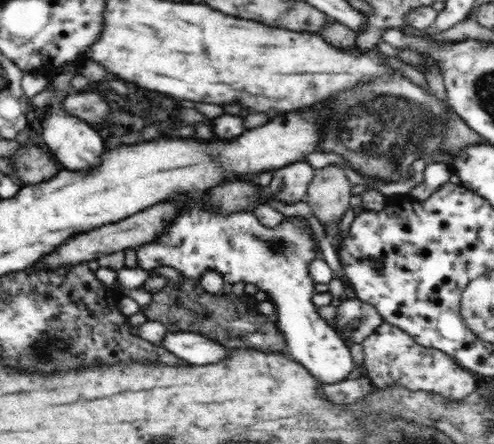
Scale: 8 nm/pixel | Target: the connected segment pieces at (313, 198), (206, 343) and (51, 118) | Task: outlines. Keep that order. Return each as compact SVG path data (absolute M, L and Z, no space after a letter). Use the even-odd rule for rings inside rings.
M334 165L315 169L304 201L321 224L331 226L336 220L342 220L342 215L352 208L350 185L344 170Z
M190 331L167 332L161 342L168 352L190 364L212 364L226 352L221 344Z
M53 105L50 110L46 109L44 112L40 126L42 126L41 142L46 144L50 152L52 152L53 158L62 165L65 171L90 174L90 172L98 170L101 166L104 139L100 137L98 130L87 122L75 116L66 115L60 106Z

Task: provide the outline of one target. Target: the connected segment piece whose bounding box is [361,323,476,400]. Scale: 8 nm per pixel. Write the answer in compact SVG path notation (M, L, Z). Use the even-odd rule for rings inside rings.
M380 324L361 344L366 374L372 384L388 384L388 380L400 380L400 384L406 388L432 388L432 392L456 396L456 400L462 400L476 388L472 374L466 369L462 370L448 353L418 344L401 328L391 324Z

